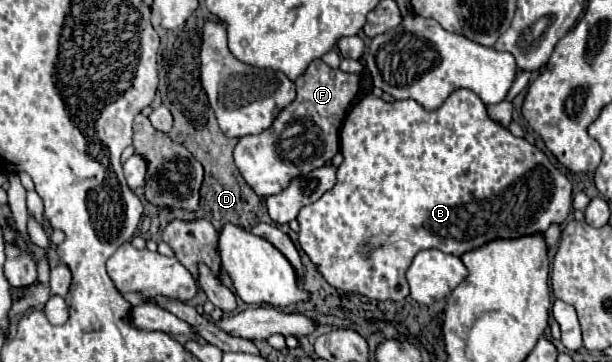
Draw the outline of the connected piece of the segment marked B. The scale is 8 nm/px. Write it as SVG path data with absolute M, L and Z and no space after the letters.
M458 90L448 96L448 100L434 112L424 110L416 100L396 100L396 102L384 102L382 98L368 94L360 102L354 104L354 108L348 112L342 132L340 132L340 152L344 154L344 162L338 168L338 182L332 190L328 190L320 200L304 206L298 214L298 242L300 248L310 256L314 264L318 264L320 272L324 278L338 290L344 292L356 292L364 294L374 300L404 300L410 290L406 282L406 270L414 256L420 250L426 248L436 248L452 256L462 256L464 252L476 250L492 240L504 240L504 238L522 238L522 236L532 236L532 234L544 234L550 224L562 224L566 216L570 214L572 206L572 184L570 180L548 160L544 152L540 152L534 144L530 144L524 138L514 136L508 128L500 126L486 114L486 106L474 92L470 90Z

